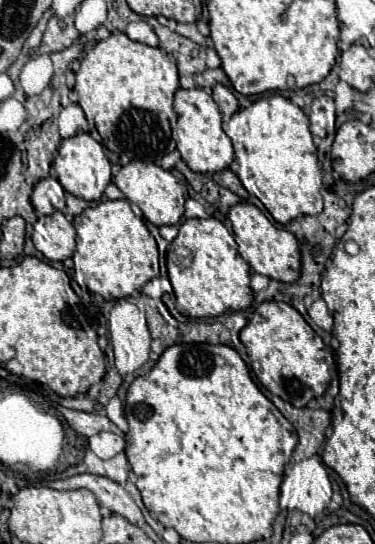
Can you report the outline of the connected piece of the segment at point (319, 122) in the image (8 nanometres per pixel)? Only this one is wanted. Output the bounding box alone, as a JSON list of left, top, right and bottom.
[310,95,336,141]

